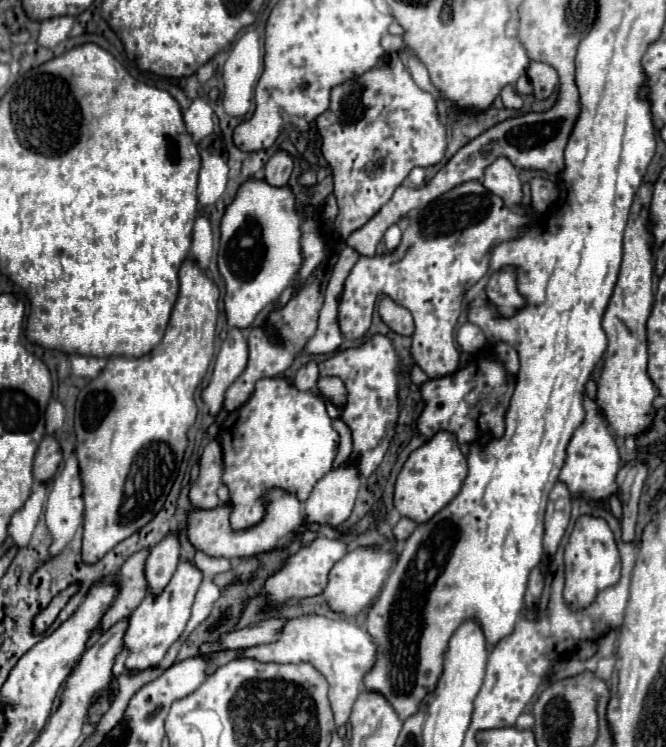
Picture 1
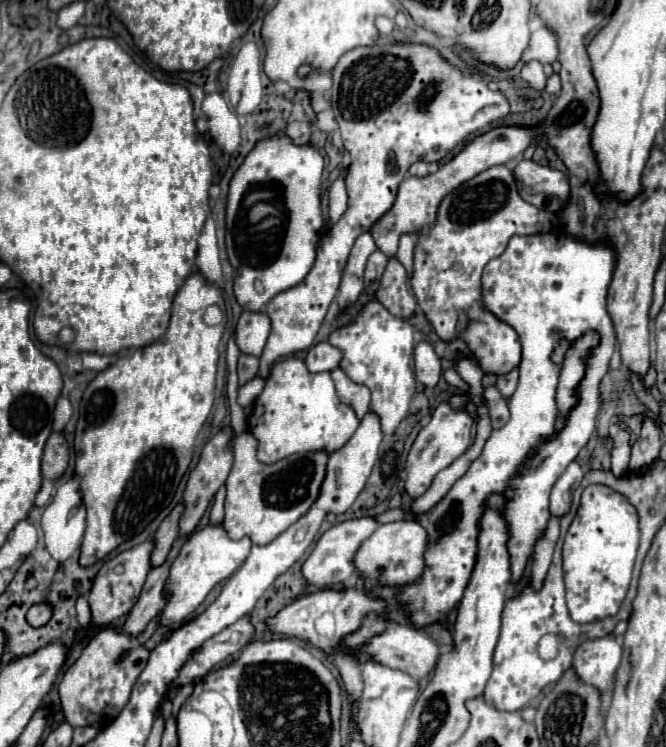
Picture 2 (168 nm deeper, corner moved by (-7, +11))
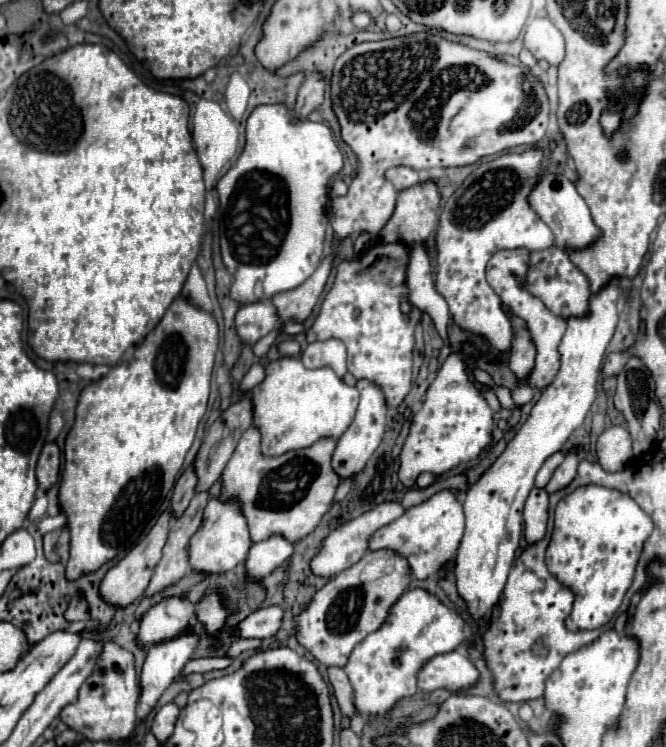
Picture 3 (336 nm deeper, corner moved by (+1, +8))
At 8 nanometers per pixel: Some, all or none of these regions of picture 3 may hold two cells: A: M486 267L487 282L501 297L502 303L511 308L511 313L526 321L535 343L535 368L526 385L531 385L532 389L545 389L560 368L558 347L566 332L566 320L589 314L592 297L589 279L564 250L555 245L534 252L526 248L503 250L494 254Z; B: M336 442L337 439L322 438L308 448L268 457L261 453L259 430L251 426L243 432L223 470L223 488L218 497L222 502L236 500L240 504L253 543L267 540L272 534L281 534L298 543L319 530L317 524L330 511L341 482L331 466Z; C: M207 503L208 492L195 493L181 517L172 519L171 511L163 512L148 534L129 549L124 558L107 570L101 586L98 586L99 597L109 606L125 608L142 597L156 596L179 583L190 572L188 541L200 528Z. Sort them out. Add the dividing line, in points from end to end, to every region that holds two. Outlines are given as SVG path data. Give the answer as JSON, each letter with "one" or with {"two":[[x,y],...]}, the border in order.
{"A":{"two":[[530,252],[526,271],[520,284],[551,312],[559,315],[565,321]]},"B":"one","C":{"two":[[172,519],[161,548],[161,557],[152,570],[143,591],[144,596]]}}

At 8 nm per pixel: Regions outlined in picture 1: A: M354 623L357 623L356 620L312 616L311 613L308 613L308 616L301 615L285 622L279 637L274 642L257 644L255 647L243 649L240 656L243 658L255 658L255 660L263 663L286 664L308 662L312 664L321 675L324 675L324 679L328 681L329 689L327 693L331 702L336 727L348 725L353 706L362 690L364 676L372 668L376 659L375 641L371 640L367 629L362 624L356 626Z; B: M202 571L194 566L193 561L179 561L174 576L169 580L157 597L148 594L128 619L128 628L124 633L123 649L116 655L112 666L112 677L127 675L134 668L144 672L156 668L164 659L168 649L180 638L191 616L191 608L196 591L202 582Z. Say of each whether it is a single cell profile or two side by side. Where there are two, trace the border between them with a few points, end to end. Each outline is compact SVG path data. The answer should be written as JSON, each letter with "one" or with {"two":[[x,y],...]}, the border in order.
{"A":"one","B":"one"}

